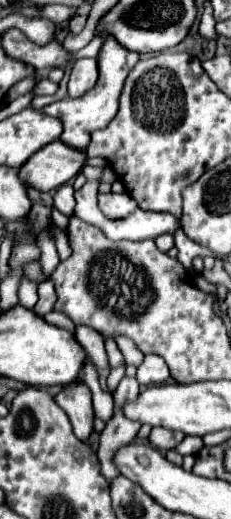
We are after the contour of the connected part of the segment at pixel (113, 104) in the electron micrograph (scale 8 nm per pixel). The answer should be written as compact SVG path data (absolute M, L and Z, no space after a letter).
M106 38L104 40L104 46L98 54L98 68L100 68L100 78L96 82L96 86L92 90L88 90L84 96L80 98L74 98L74 100L60 100L60 102L52 102L48 106L42 108L44 114L48 116L56 116L64 130L60 134L60 140L66 142L68 146L74 146L76 150L86 150L88 144L90 144L90 136L92 132L104 128L112 118L114 114L118 112L118 96L122 92L122 84L128 76L128 72L134 68L134 64L140 60L140 54L136 52L130 52L122 46L118 46L118 42L114 42L114 38Z

